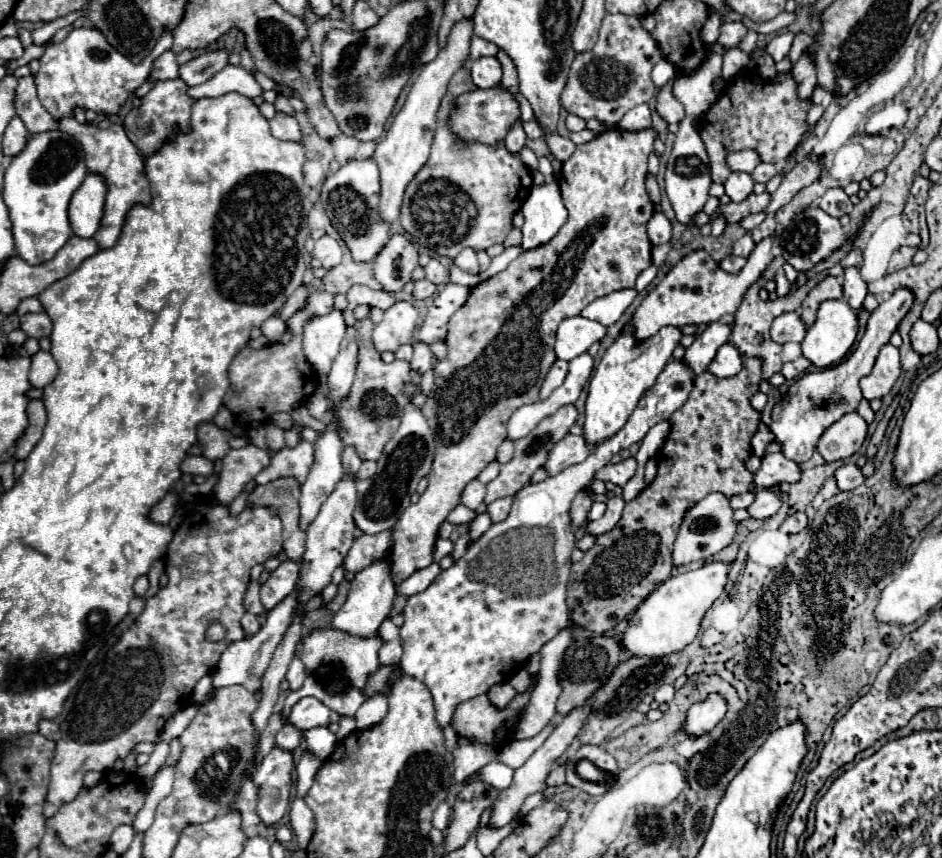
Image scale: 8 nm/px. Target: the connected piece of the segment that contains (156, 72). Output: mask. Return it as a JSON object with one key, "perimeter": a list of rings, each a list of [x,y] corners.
{"perimeter":[[[164,52],[158,60],[154,60],[154,68],[150,72],[150,76],[154,80],[168,80],[168,78],[178,78],[178,62],[176,56],[172,52]]]}

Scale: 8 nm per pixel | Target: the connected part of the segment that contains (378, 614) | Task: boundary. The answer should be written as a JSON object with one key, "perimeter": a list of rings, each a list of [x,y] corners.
{"perimeter":[[[382,558],[354,576],[348,598],[346,598],[344,606],[332,616],[330,628],[346,632],[350,636],[358,636],[358,638],[374,638],[374,636],[378,636],[380,624],[392,612],[394,598],[396,598],[396,588],[390,580],[390,564]]]}

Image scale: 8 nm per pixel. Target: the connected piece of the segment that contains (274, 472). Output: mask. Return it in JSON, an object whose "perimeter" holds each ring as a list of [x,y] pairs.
{"perimeter":[[[306,440],[298,442],[296,448],[282,448],[272,456],[272,462],[268,468],[264,468],[254,482],[260,484],[268,484],[276,478],[282,476],[294,476],[300,482],[306,480],[310,468],[312,468],[312,460],[314,460],[314,446]]]}

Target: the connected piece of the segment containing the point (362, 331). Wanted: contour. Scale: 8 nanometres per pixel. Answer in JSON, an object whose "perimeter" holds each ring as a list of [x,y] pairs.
{"perimeter":[[[360,320],[356,324],[358,328],[358,348],[360,348],[360,362],[356,368],[356,380],[352,384],[352,390],[346,398],[346,402],[340,408],[340,436],[344,444],[354,446],[358,456],[362,460],[378,460],[386,442],[394,436],[396,428],[400,426],[404,406],[408,402],[408,396],[404,394],[404,384],[410,382],[412,368],[404,360],[394,360],[390,364],[380,360],[380,354],[376,352],[372,344],[372,320]]]}

